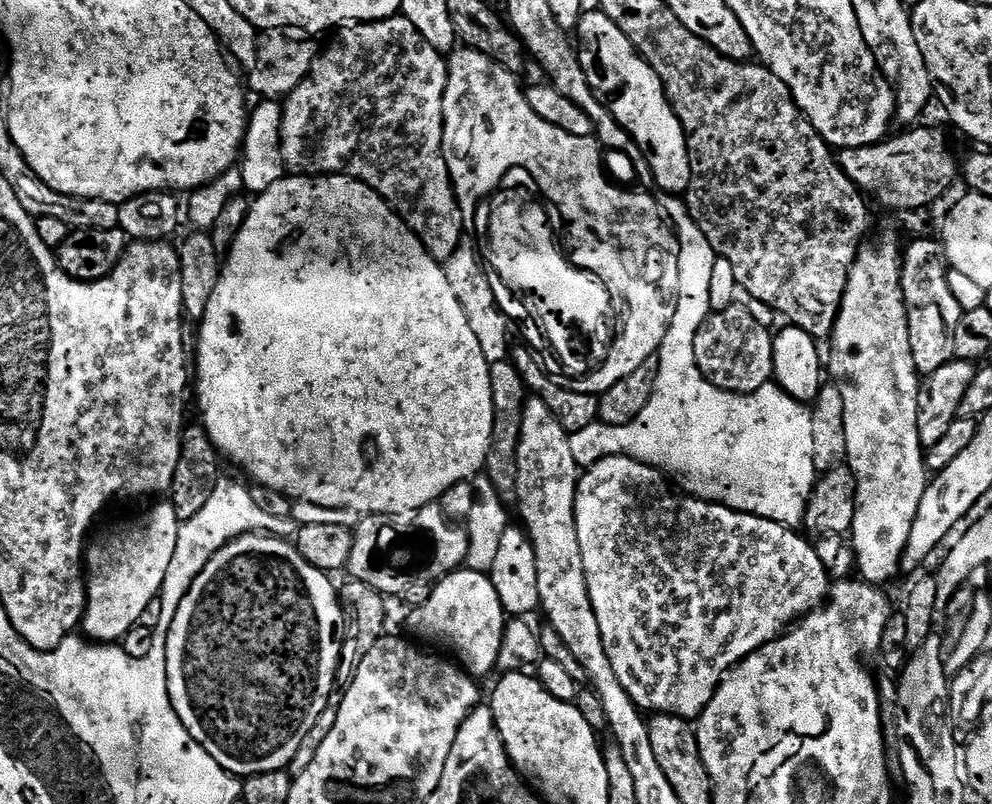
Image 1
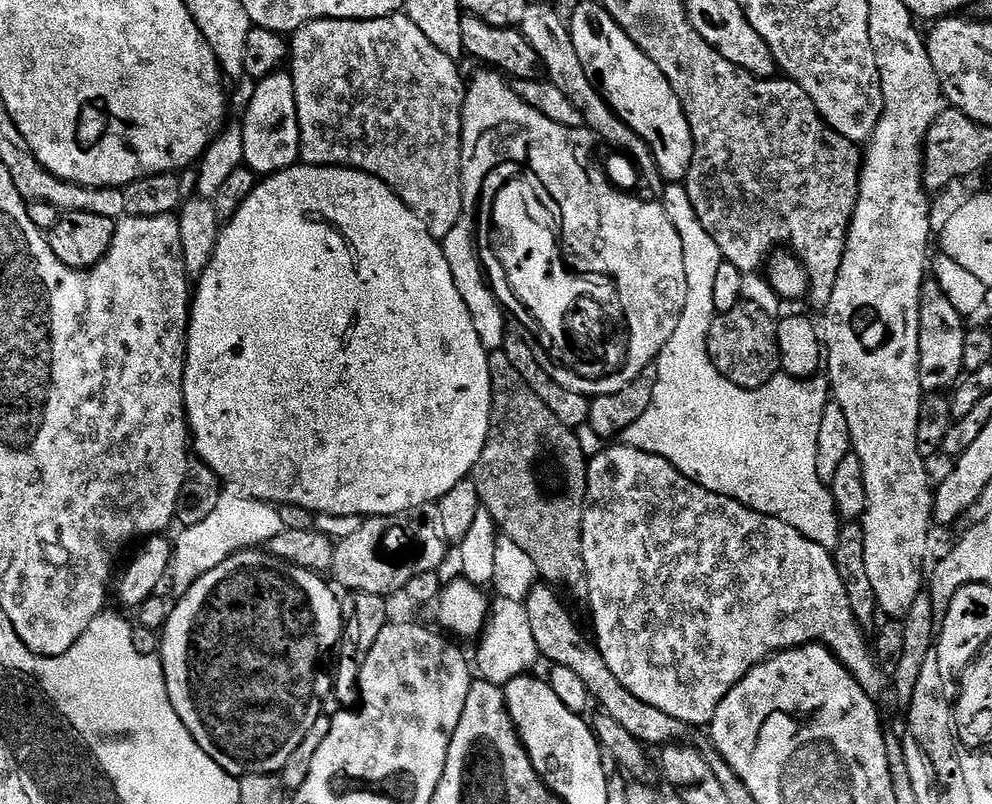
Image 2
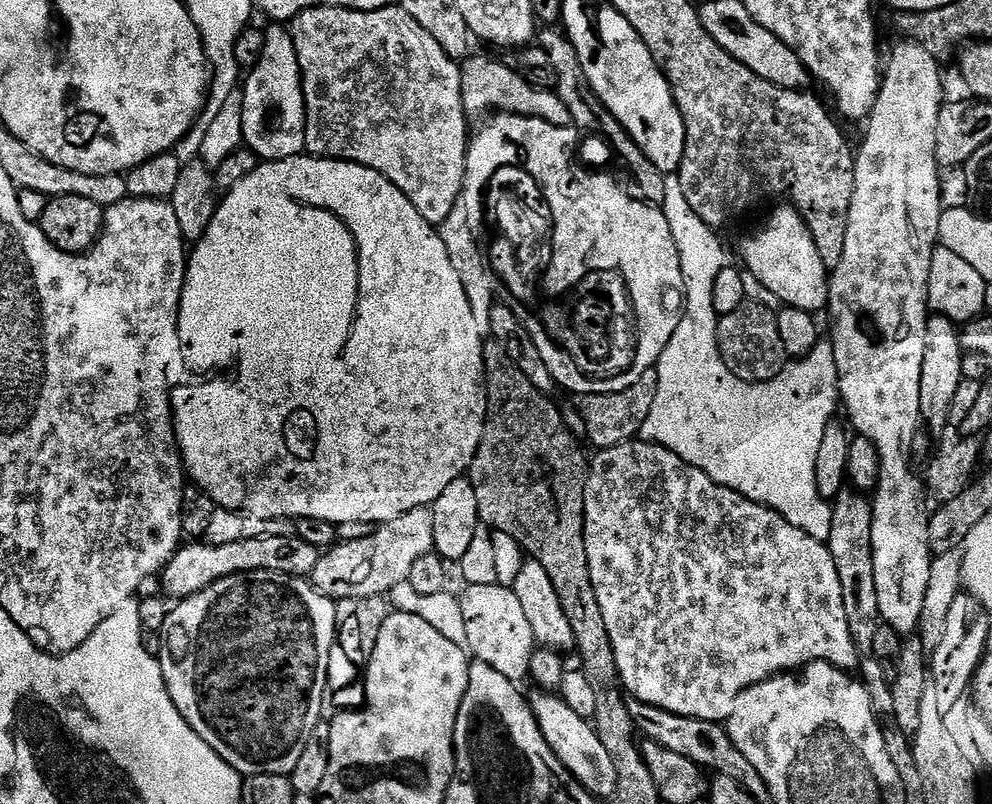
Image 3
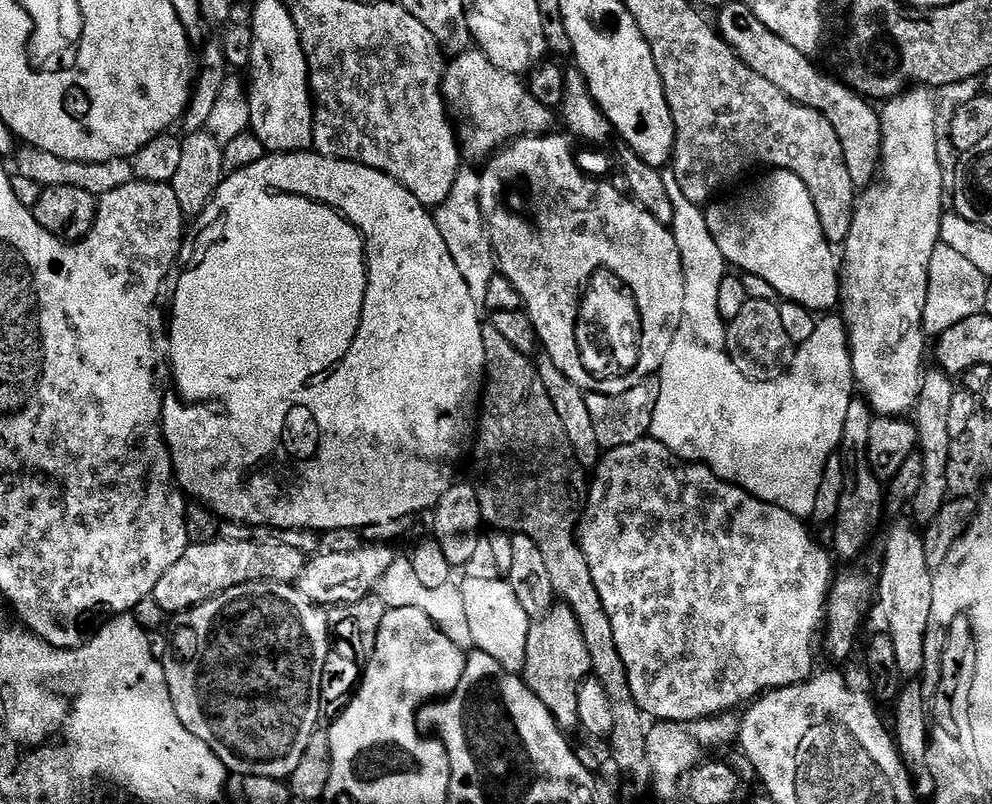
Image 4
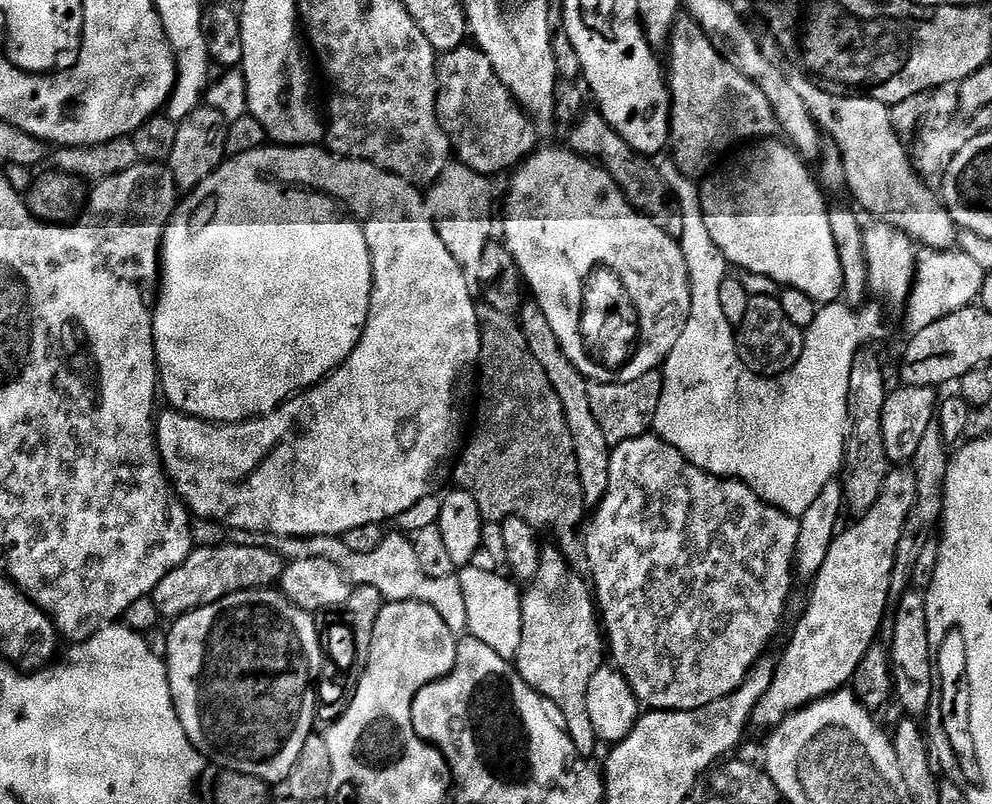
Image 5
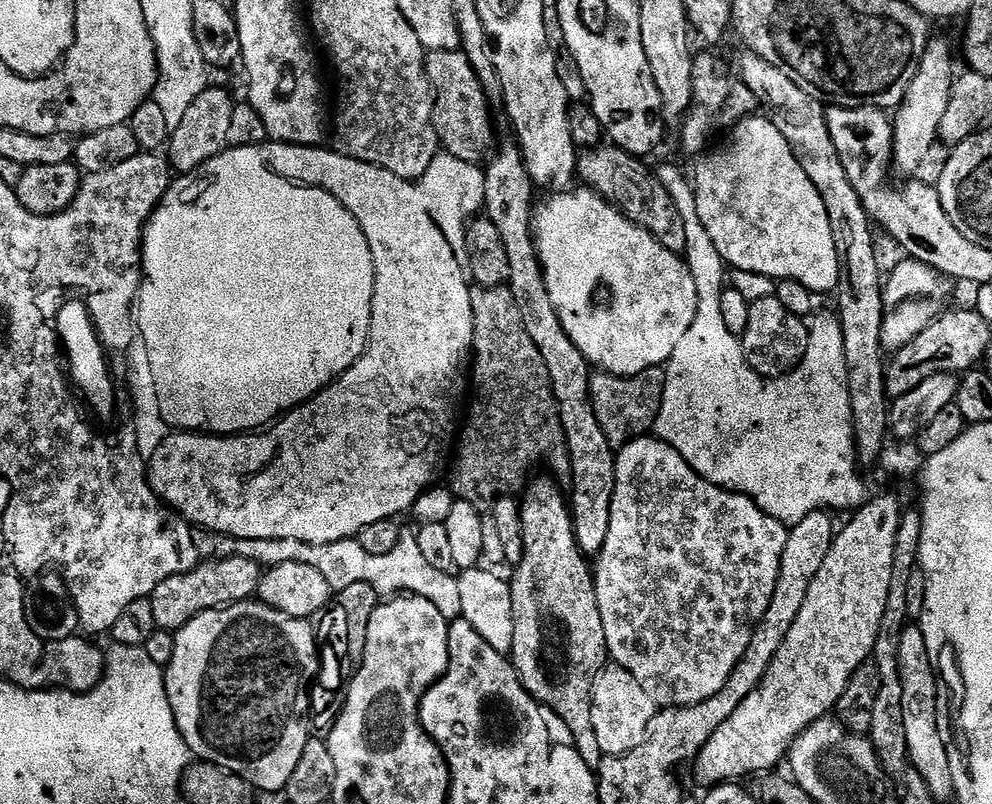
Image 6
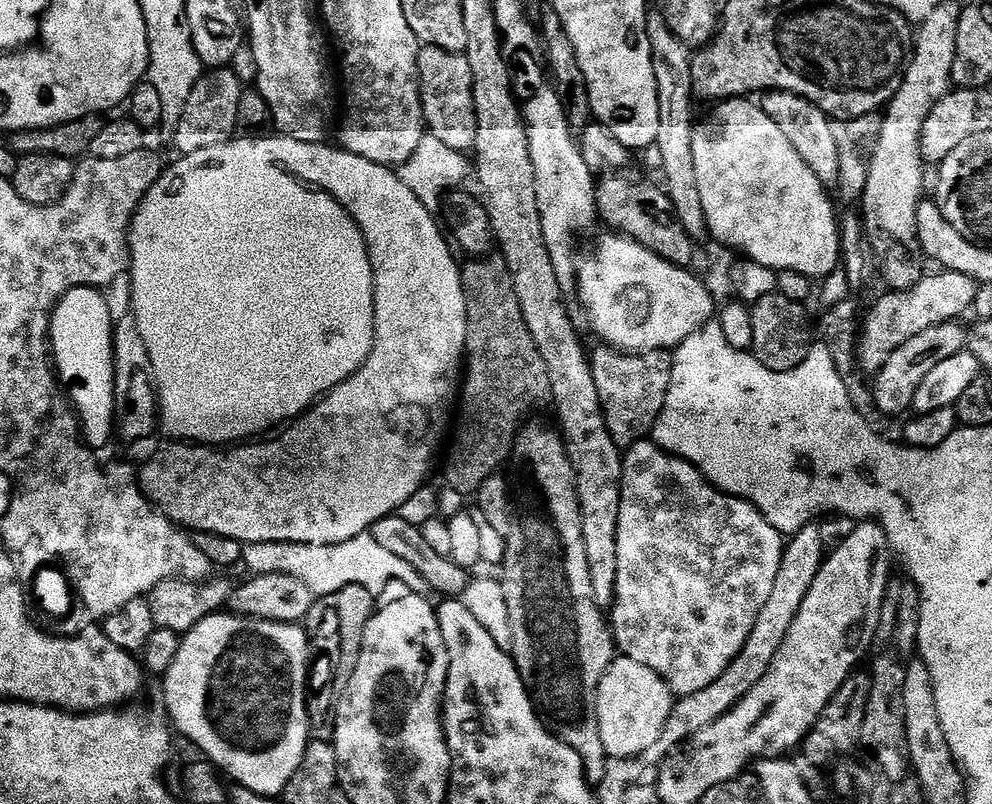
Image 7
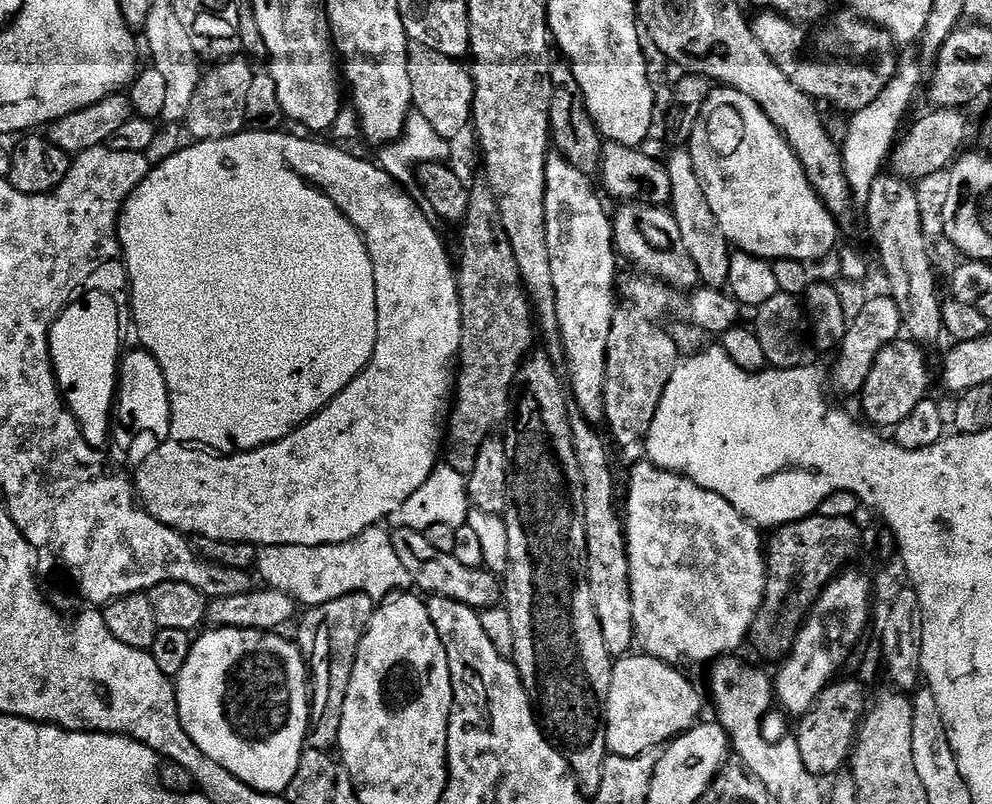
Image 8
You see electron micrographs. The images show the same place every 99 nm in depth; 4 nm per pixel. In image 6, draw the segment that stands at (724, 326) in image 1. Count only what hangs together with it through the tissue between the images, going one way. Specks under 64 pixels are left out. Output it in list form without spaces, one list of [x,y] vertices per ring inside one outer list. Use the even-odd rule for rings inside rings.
[[[776,296],[753,300],[748,309],[750,319],[746,322],[742,337],[744,357],[748,365],[765,378],[779,378],[796,371],[808,349],[809,325],[801,317],[790,314],[790,310],[786,310],[786,306],[782,306]]]

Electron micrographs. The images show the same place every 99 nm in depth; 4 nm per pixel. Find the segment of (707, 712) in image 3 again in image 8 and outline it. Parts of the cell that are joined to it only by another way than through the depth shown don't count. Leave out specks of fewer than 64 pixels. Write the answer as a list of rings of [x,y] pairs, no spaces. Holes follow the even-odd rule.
[[[651,462],[636,464],[628,476],[628,505],[623,505],[624,537],[628,540],[628,565],[630,566],[630,598],[634,608],[634,644],[643,655],[652,656],[664,664],[685,666],[684,664],[705,664],[733,654],[746,644],[752,631],[752,623],[764,601],[768,581],[768,562],[766,559],[766,540],[761,529],[746,519],[726,498],[698,486],[690,478],[679,472],[667,472]]]

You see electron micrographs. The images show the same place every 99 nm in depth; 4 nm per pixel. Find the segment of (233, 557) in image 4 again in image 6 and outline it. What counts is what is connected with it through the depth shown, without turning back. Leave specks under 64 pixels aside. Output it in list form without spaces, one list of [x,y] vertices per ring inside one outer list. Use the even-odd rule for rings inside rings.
[[[237,555],[234,558],[226,558],[225,560],[205,560],[197,564],[194,570],[190,570],[186,574],[178,574],[177,576],[166,578],[166,582],[159,584],[152,591],[150,597],[154,606],[156,627],[157,629],[175,634],[179,632],[182,626],[186,626],[186,622],[190,622],[195,616],[202,614],[206,610],[228,608],[231,604],[253,599],[259,593],[261,577],[262,569],[258,562],[250,562],[250,558],[242,558]]]

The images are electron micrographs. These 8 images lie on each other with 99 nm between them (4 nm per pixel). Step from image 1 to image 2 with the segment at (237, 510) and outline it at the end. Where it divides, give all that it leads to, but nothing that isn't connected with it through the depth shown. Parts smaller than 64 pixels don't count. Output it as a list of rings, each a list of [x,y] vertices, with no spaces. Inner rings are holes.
[[[230,490],[221,493],[217,509],[205,521],[181,529],[180,536],[175,537],[170,565],[170,584],[172,580],[175,595],[187,593],[197,578],[212,570],[219,561],[228,560],[236,552],[261,547],[282,532],[282,518],[275,505]]]

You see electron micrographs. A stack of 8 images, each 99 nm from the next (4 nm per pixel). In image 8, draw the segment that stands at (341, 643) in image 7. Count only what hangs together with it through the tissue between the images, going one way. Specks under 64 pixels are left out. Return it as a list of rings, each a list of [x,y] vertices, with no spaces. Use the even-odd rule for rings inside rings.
[[[351,592],[303,613],[308,637],[301,639],[299,645],[310,673],[310,727],[306,741],[309,748],[327,752],[339,745],[350,674],[354,670],[358,646],[377,607],[377,601],[365,592]]]

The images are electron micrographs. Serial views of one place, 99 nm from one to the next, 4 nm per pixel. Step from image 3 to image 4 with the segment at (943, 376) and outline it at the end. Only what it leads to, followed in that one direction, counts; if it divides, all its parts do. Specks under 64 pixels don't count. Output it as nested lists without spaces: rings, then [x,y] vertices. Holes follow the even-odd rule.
[[[929,367],[923,373],[920,393],[916,399],[914,423],[916,446],[922,458],[922,487],[912,495],[910,509],[912,508],[913,516],[911,519],[920,526],[934,522],[934,514],[938,514],[938,510],[942,510],[942,506],[950,499],[946,482],[946,466],[950,466],[950,446],[954,437],[949,429],[949,411],[950,401],[958,391],[957,385],[952,385],[952,380],[953,377],[939,367]]]

